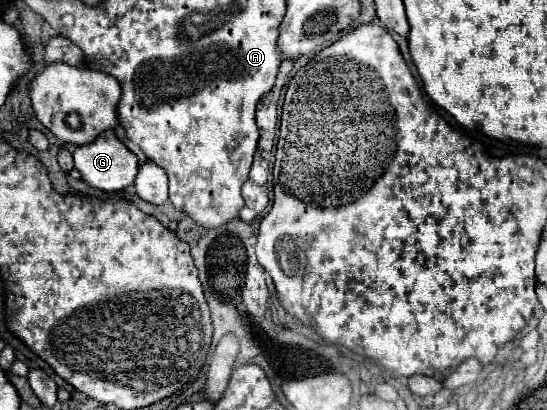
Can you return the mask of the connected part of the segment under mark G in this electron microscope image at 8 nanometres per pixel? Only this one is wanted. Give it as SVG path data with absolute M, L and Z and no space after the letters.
M107 130L103 134L99 134L99 138L95 138L95 142L87 144L87 146L79 146L73 154L75 158L75 168L81 172L83 180L97 188L97 190L105 190L105 192L117 192L123 190L127 186L131 186L135 182L135 174L137 174L137 158L131 150L127 150L115 136L113 130Z

